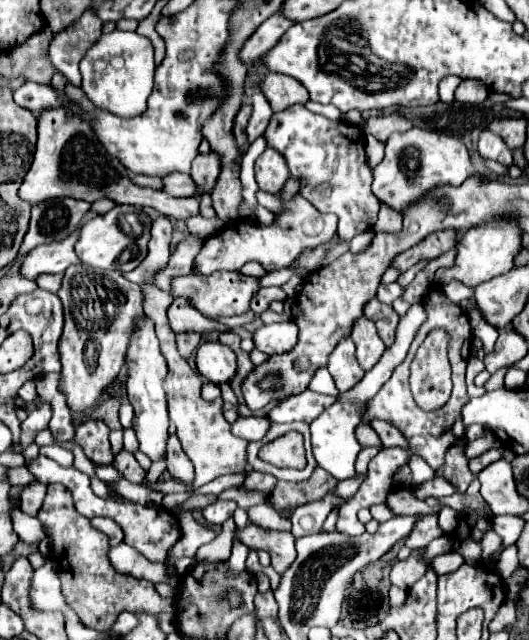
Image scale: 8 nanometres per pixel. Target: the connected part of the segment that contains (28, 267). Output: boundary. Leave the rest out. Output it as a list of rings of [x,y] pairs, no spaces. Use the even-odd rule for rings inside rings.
[[[71,234],[61,242],[41,244],[33,248],[21,266],[21,276],[33,280],[39,274],[45,274],[45,272],[59,274],[59,272],[65,272],[67,266],[79,264],[81,260],[75,254],[75,242],[77,242],[77,234]]]

